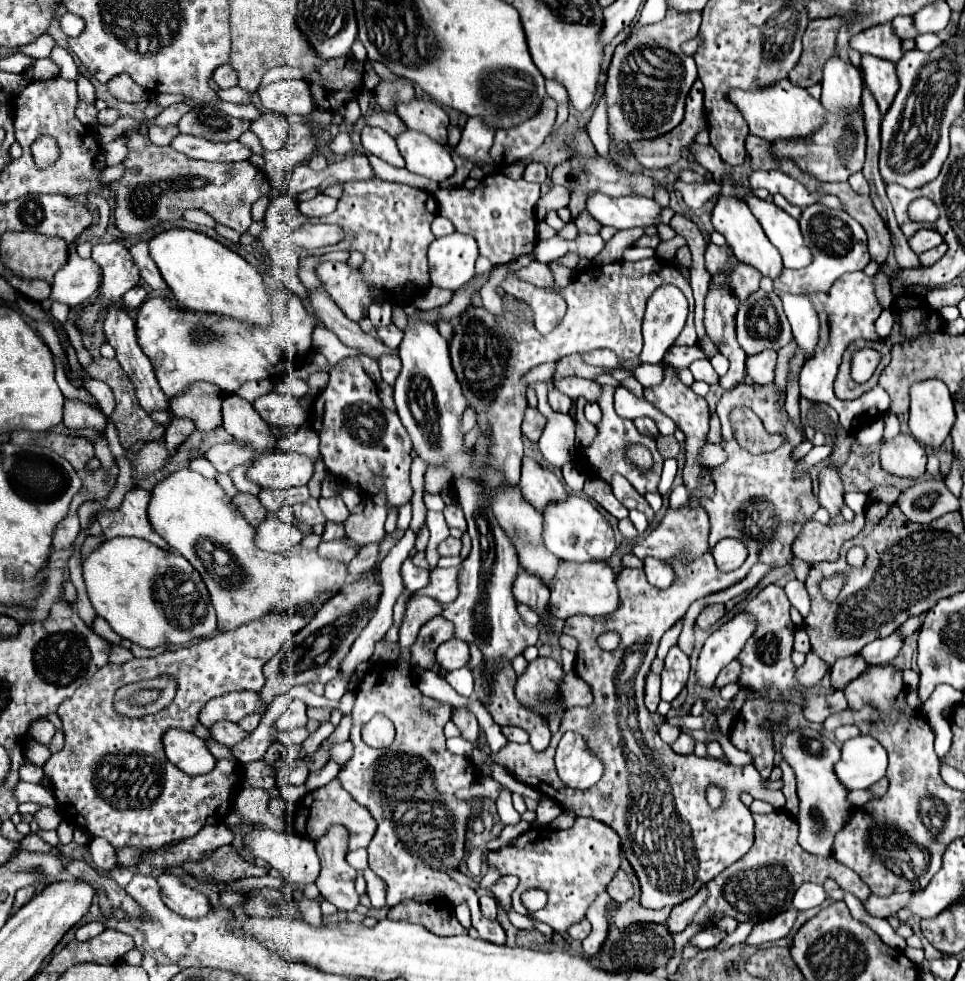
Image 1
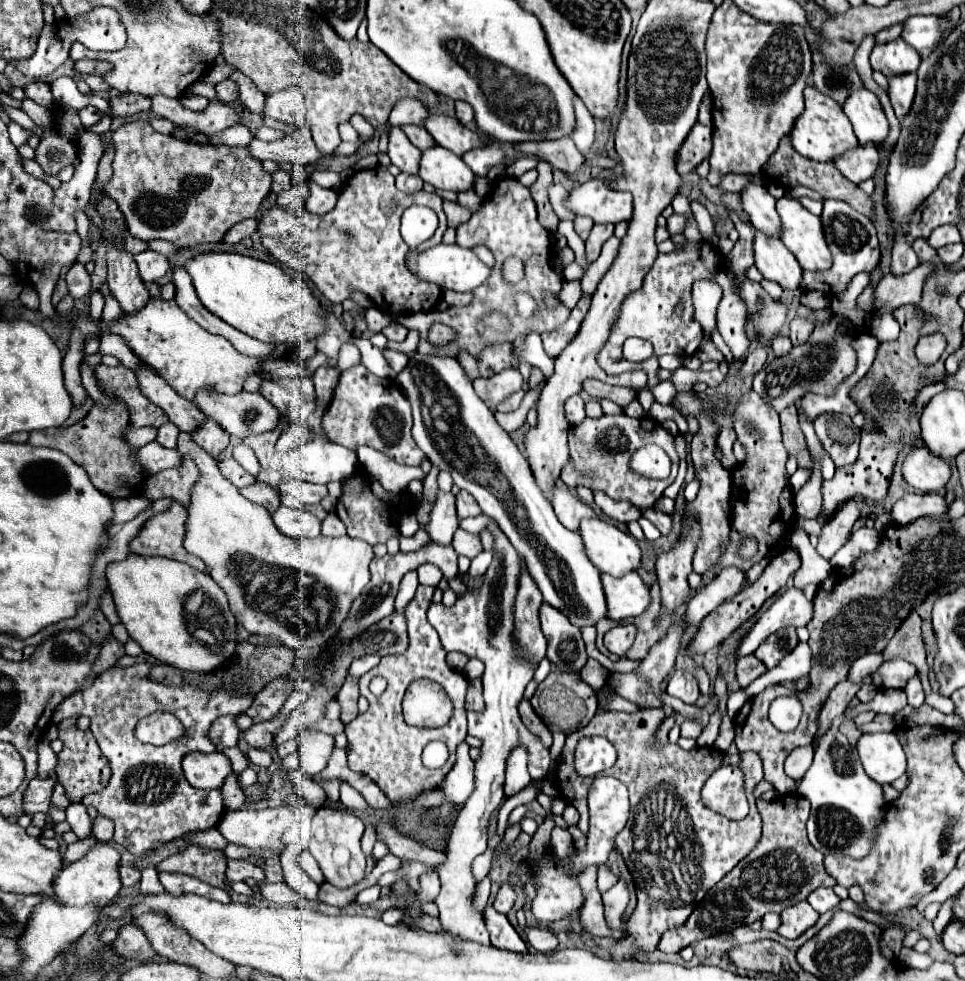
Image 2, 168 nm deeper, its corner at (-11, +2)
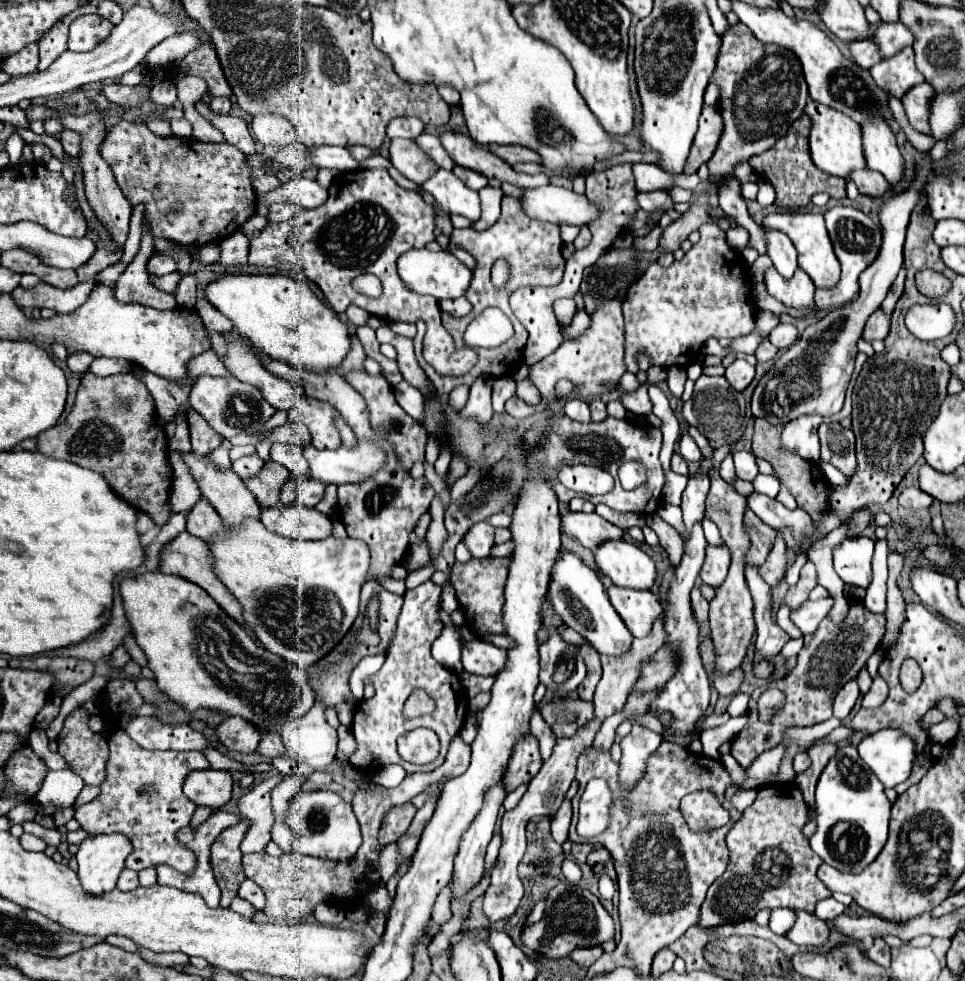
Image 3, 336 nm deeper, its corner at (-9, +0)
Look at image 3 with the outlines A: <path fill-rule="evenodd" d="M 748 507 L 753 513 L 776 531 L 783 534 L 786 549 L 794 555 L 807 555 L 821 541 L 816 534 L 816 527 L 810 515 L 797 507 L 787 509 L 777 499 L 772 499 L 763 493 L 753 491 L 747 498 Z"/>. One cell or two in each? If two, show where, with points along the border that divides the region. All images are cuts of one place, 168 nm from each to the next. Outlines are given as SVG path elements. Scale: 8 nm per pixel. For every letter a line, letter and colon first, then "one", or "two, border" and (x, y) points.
A: one

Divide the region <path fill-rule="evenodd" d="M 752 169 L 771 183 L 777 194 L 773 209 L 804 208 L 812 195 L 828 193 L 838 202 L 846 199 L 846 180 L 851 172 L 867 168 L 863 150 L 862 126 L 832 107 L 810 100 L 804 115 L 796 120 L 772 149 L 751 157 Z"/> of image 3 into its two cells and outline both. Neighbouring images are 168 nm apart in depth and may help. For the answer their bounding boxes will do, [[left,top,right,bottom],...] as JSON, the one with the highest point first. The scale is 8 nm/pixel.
[[804,100,867,180],[748,114,846,209]]

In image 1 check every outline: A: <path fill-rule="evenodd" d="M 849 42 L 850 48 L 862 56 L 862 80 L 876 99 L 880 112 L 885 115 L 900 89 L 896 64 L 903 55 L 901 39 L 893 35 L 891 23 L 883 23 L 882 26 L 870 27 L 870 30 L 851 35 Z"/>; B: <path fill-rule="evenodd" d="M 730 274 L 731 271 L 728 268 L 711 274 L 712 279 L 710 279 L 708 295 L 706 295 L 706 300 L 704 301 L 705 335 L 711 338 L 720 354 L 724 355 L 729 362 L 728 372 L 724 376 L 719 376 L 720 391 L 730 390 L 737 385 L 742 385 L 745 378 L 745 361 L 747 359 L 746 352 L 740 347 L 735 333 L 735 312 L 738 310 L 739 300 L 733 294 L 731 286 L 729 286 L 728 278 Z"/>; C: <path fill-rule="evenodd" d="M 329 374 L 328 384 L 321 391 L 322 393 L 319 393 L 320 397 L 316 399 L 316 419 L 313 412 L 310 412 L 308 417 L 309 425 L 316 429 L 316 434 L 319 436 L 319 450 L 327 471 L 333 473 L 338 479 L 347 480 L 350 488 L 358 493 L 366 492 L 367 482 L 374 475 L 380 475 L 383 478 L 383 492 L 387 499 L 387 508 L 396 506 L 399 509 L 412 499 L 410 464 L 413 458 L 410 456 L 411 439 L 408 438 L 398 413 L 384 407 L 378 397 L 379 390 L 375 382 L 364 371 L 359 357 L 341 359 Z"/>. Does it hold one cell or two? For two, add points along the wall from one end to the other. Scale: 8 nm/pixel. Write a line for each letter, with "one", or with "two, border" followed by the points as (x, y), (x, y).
A: two, border (861, 55), (871, 54), (877, 58), (890, 60), (895, 64)
B: one
C: one

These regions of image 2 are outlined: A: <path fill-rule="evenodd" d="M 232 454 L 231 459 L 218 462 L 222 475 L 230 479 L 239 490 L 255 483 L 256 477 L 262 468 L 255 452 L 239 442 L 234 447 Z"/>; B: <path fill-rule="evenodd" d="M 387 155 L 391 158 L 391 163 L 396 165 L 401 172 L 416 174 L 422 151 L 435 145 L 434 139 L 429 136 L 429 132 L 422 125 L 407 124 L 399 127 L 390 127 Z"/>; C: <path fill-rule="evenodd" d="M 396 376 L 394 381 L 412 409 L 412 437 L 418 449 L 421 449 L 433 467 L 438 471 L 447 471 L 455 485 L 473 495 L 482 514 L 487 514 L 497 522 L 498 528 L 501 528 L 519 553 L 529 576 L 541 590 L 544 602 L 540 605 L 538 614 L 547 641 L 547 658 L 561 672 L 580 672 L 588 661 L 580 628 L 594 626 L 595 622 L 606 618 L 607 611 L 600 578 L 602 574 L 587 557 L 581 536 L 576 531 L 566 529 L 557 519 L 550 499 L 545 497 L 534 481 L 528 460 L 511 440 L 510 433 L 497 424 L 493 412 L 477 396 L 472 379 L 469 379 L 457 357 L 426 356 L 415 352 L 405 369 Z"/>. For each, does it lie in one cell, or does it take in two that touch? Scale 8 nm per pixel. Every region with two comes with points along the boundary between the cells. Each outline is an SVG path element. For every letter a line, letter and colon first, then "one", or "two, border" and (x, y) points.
A: two, border (233, 456), (244, 468), (255, 477)
B: two, border (401, 128), (400, 130), (404, 135), (421, 152)
C: two, border (544, 602), (558, 608), (579, 628)

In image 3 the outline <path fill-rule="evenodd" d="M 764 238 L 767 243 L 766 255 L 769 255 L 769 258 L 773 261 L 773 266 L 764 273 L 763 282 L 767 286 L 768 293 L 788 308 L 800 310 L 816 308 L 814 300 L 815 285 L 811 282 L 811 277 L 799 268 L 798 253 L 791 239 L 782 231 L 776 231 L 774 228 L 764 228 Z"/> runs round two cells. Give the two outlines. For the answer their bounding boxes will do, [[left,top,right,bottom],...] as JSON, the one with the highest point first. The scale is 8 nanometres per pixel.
[[764,228,799,279],[764,266,816,309]]

